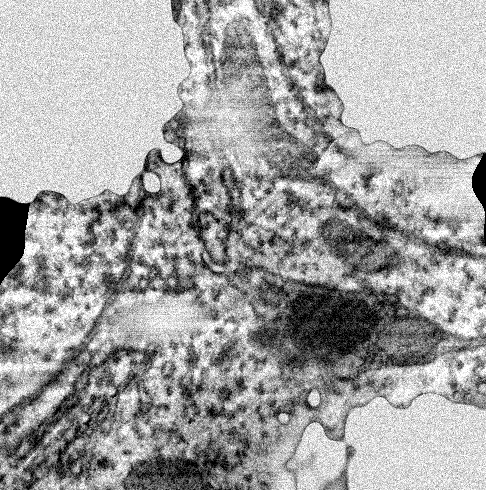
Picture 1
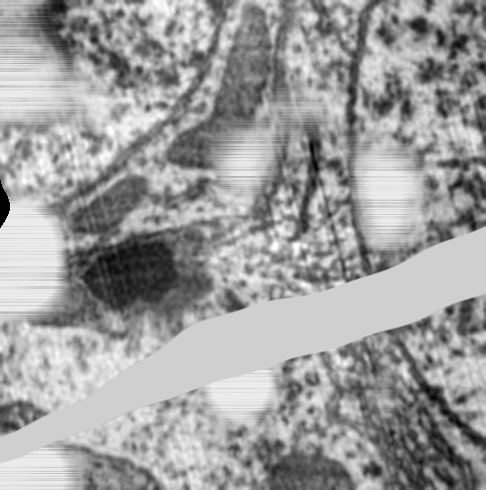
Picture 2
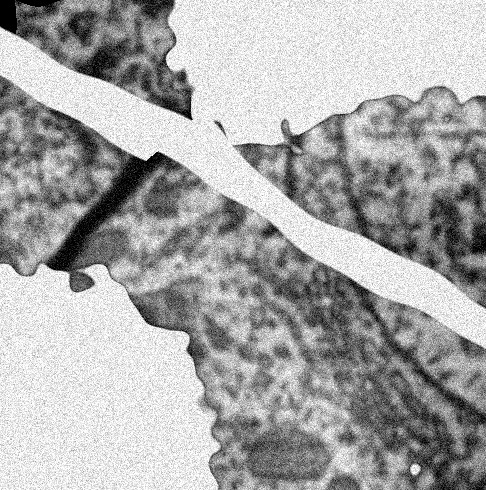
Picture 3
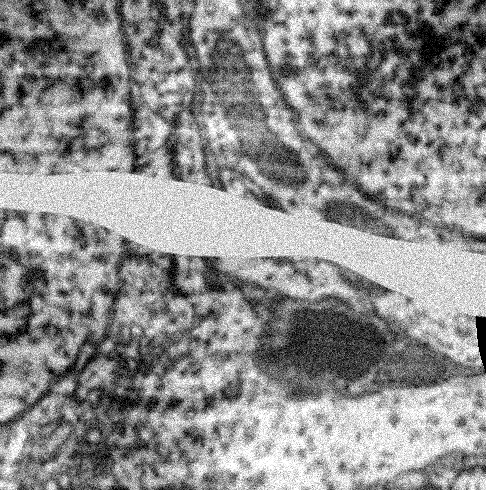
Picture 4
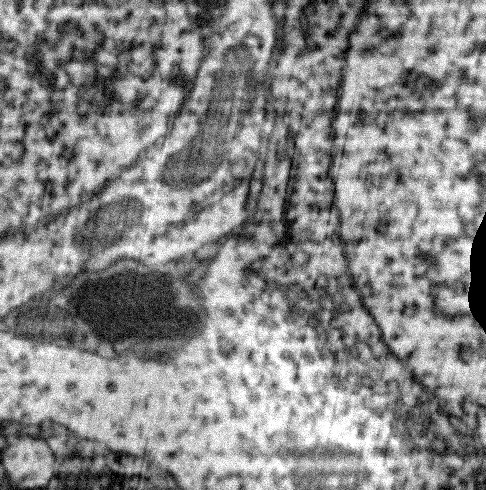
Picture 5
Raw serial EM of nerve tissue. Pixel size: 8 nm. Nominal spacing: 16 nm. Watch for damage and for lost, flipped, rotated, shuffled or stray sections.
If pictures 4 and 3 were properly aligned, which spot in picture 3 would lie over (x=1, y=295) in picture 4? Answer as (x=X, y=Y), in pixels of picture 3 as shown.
(x=478, y=228)

